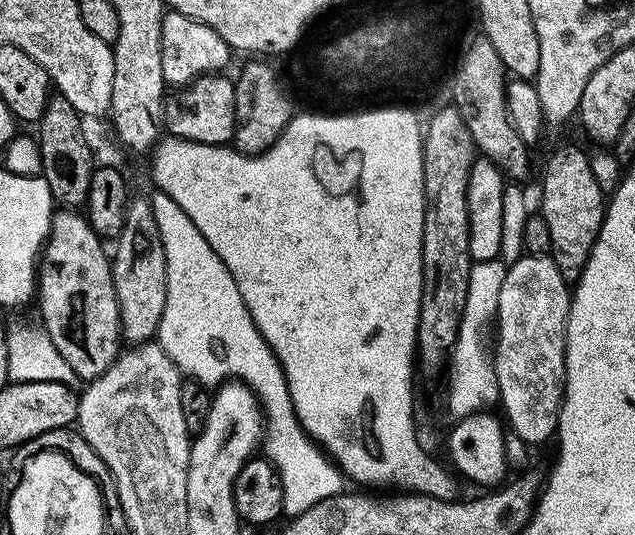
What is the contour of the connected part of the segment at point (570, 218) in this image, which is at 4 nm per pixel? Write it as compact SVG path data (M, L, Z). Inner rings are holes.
M559 146L555 155L547 162L547 171L543 174L543 207L541 213L545 224L549 224L549 240L551 241L550 257L557 264L561 276L569 284L578 282L583 275L585 264L593 252L593 244L601 232L601 224L605 213L605 197L593 176L592 159L588 151L579 146Z

